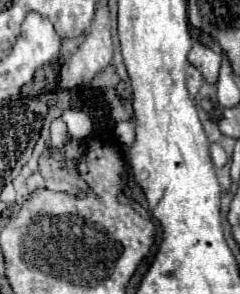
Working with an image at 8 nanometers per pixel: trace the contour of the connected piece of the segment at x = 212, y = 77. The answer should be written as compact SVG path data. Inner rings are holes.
M195 42L193 48L187 54L187 60L203 74L207 82L217 82L219 76L219 64L221 64L221 54L213 52L209 46Z

